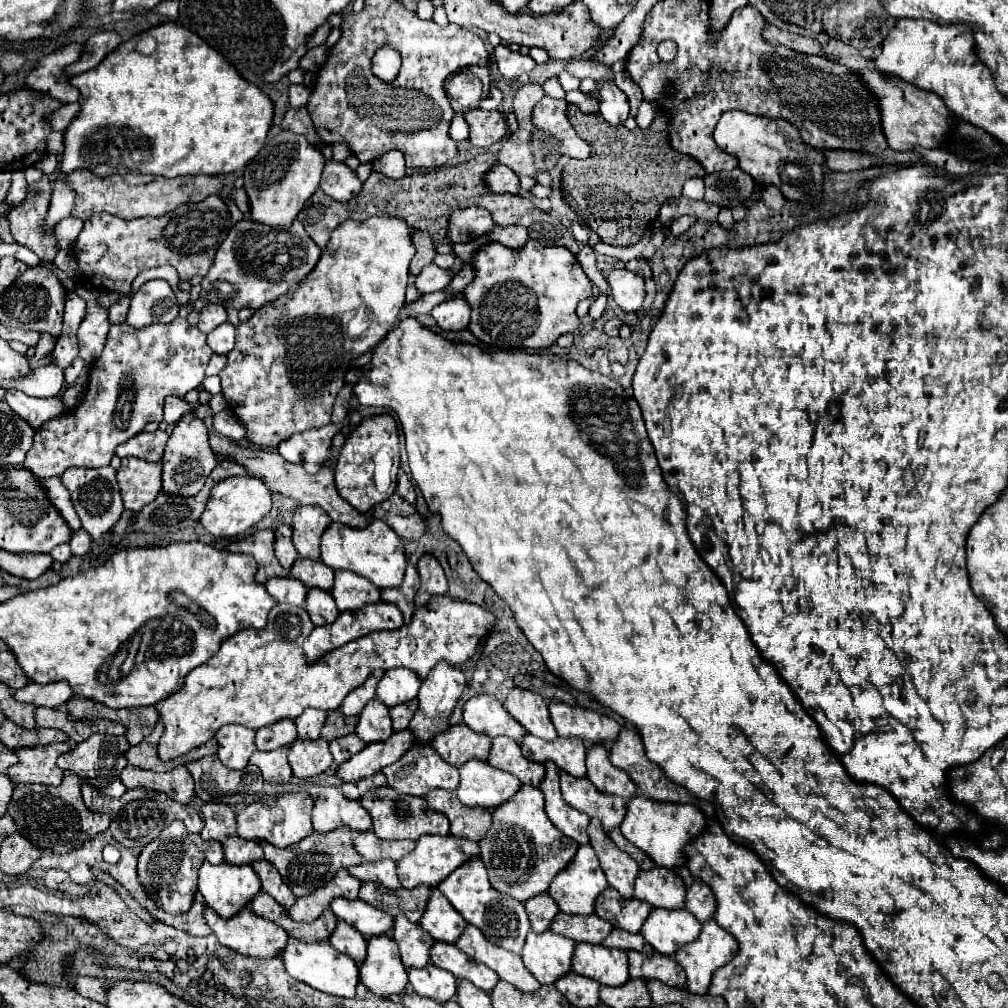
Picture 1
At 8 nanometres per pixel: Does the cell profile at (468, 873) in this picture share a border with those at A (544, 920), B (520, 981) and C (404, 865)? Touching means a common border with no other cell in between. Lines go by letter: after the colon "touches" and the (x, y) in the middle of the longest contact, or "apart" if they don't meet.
A: touches (527, 915)
B: touches (491, 942)
C: touches (455, 869)

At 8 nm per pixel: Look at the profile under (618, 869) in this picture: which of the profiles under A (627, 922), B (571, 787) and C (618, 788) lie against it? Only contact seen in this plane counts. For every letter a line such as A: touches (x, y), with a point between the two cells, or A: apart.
A: touches (619, 893)
B: touches (601, 824)
C: apart

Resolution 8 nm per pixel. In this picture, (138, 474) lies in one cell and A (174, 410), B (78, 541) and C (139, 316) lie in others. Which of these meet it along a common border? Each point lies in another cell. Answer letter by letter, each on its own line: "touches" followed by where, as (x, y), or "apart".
A: apart
B: apart
C: apart

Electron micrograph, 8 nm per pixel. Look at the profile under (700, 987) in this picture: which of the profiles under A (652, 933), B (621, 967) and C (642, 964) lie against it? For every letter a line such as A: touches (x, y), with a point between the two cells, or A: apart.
A: touches (691, 942)
B: apart
C: touches (683, 970)

